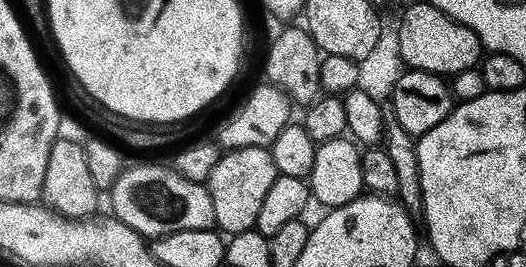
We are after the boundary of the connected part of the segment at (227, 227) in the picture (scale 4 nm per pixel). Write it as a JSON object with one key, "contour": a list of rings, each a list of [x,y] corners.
{"contour":[[[239,147],[222,152],[207,182],[211,204],[215,206],[216,228],[225,235],[255,229],[267,190],[271,188],[271,183],[275,183],[277,176],[275,159],[271,159],[268,147]]]}

